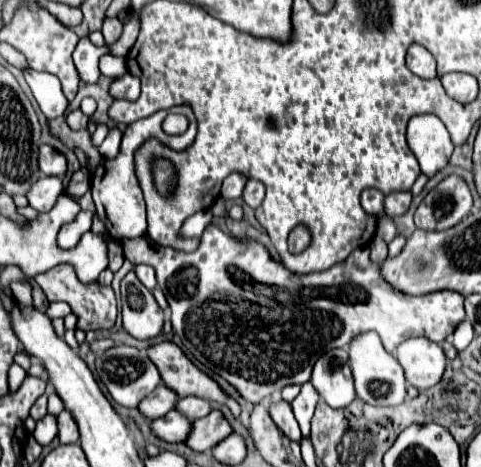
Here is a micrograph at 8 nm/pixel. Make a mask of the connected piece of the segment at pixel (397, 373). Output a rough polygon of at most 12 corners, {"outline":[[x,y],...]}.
{"outline":[[377,332],[349,344],[357,396],[397,406],[407,396],[399,362]]}

